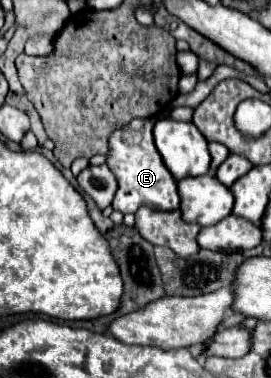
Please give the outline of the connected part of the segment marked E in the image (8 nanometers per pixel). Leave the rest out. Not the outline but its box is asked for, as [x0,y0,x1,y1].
[108,118,180,212]

